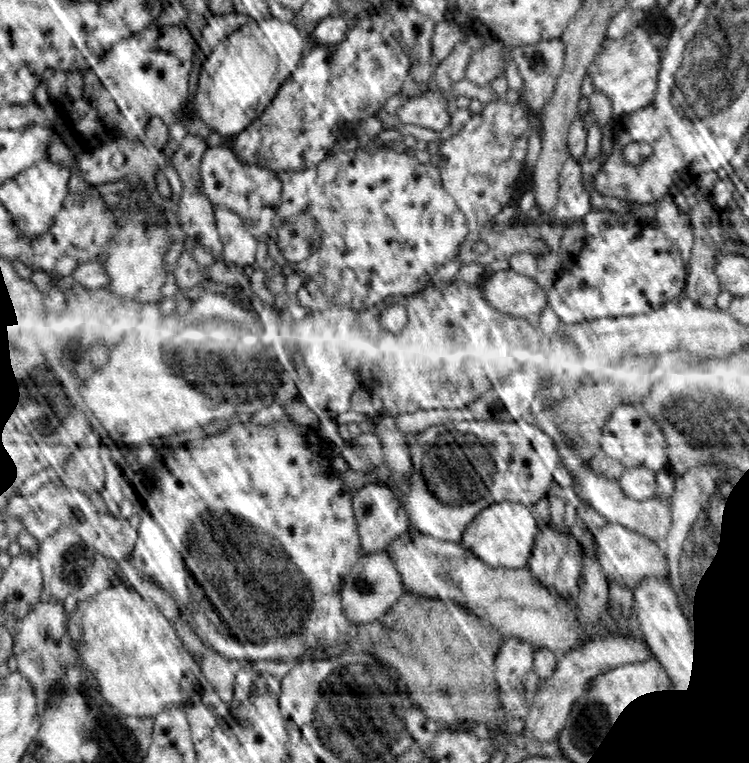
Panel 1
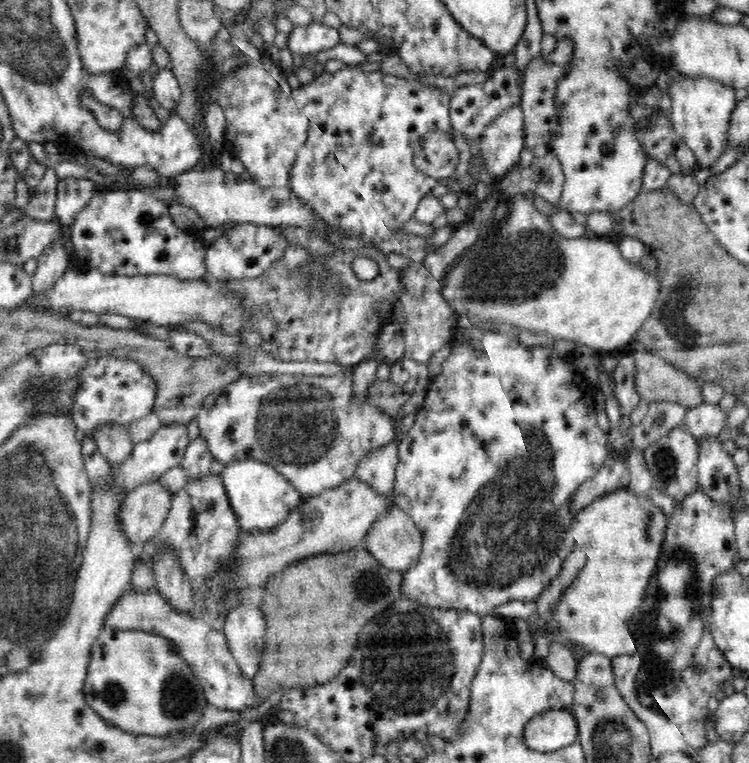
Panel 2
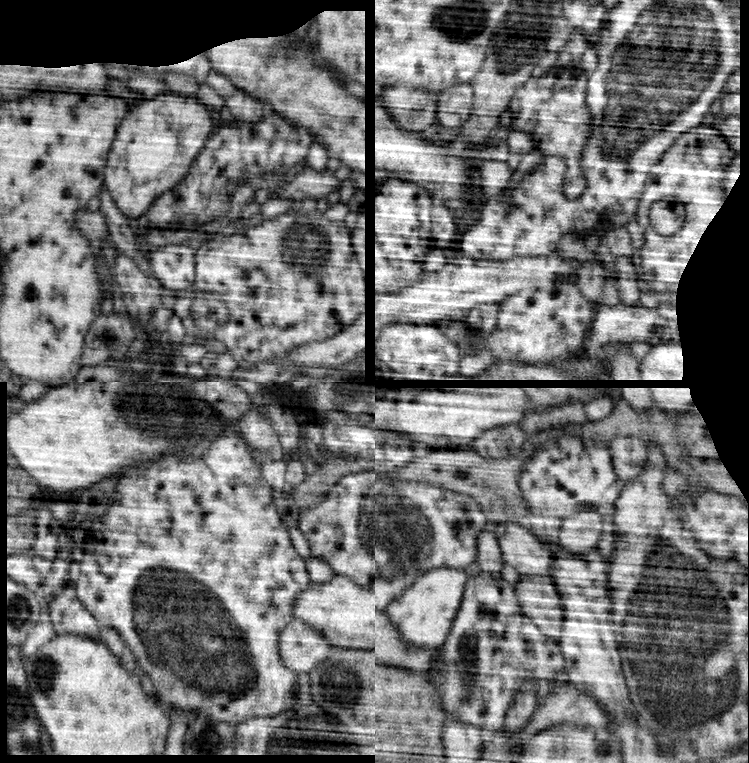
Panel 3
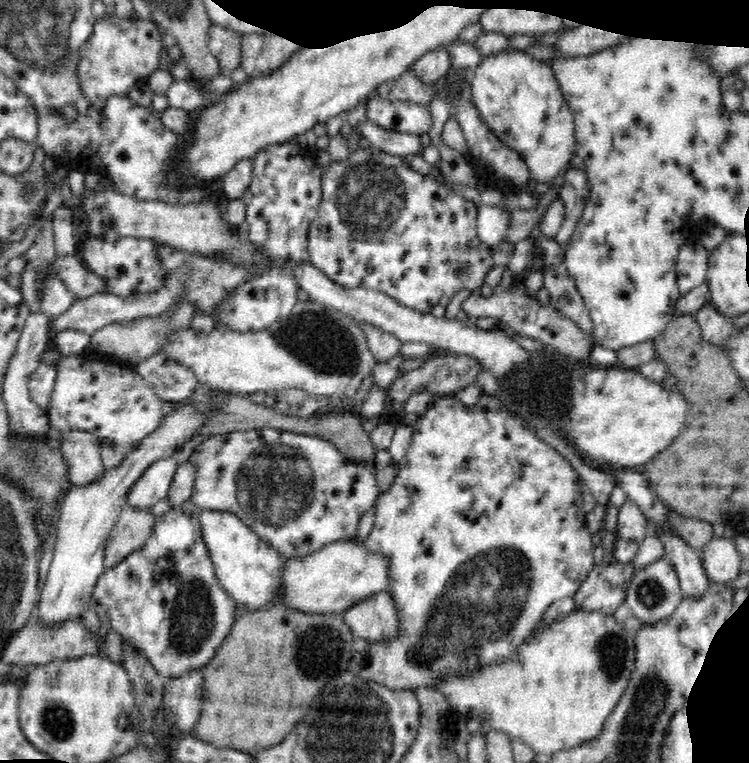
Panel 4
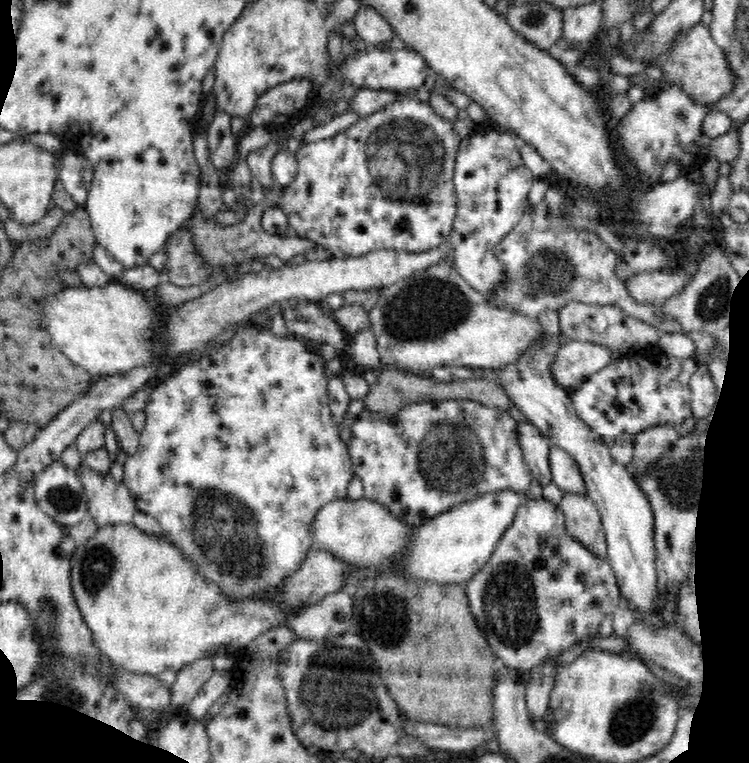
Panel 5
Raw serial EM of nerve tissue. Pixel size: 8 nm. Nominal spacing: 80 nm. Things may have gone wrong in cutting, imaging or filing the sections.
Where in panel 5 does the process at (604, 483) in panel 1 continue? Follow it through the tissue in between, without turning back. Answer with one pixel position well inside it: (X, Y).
(563, 473)

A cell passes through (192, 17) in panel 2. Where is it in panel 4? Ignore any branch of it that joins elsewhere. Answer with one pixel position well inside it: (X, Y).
(225, 44)

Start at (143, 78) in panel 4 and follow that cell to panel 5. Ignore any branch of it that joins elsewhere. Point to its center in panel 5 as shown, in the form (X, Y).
(698, 67)

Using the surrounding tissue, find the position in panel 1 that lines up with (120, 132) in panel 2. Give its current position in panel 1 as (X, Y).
(630, 164)

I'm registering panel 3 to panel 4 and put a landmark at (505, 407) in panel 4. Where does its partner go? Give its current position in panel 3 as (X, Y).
(175, 427)

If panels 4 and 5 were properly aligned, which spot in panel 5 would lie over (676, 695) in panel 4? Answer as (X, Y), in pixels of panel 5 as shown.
(19, 601)

